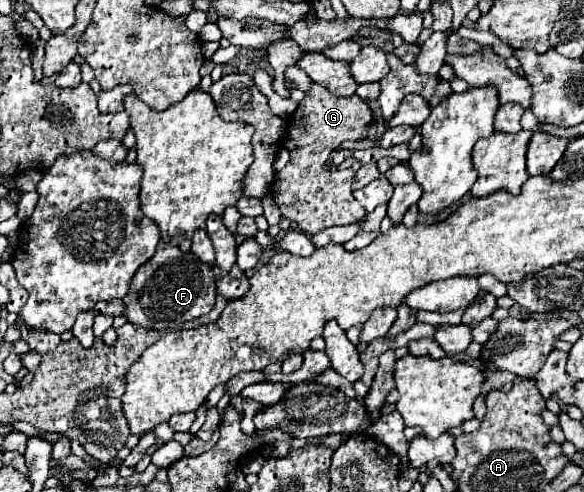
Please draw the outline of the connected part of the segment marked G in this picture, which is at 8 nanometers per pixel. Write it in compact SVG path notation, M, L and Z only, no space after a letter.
M315 82L311 84L311 90L287 120L287 136L283 144L295 144L295 148L289 150L291 158L279 172L275 172L269 186L269 194L273 196L273 202L283 218L297 222L299 230L313 236L325 228L351 224L365 216L361 204L357 204L357 200L351 196L353 172L331 172L325 168L325 162L341 142L365 140L371 122L373 110L357 94L335 96L323 86Z

